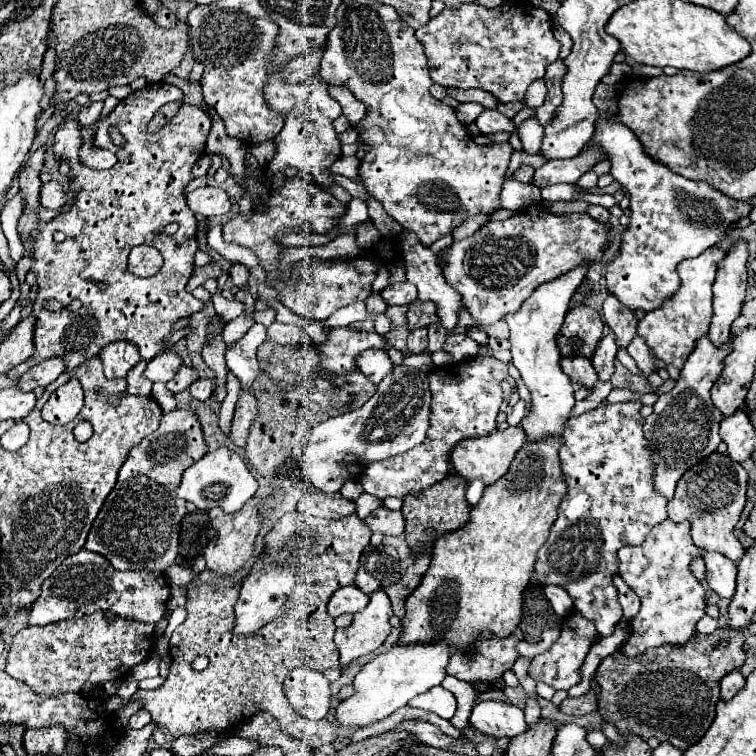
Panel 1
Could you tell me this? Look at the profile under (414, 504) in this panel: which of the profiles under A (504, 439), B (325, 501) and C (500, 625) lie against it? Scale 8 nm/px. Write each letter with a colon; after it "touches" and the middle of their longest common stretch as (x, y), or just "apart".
A: touches (461, 477)
B: apart
C: touches (451, 531)

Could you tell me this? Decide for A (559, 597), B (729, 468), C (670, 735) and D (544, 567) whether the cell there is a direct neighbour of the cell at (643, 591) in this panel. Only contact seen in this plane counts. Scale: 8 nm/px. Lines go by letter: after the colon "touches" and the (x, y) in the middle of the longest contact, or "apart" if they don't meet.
A: apart
B: touches (690, 531)
C: touches (656, 647)
D: touches (636, 545)

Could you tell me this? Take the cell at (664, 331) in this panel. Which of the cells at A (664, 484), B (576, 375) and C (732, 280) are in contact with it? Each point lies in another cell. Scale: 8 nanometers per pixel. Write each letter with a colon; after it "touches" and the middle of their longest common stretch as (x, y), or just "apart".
A: touches (693, 349)
B: apart
C: touches (713, 294)

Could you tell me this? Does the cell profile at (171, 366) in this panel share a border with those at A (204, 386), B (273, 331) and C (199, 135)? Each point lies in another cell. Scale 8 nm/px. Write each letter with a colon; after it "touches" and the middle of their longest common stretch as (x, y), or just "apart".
A: apart
B: apart
C: touches (155, 355)

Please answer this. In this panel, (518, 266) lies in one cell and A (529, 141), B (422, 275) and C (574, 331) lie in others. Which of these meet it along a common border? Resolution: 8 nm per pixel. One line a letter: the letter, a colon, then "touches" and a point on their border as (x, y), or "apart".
A: apart
B: touches (454, 288)
C: apart

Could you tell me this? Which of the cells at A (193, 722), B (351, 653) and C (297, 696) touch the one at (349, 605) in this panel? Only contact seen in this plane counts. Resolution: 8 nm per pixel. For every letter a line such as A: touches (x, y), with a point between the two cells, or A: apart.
A: touches (330, 598)
B: touches (364, 606)
C: apart

